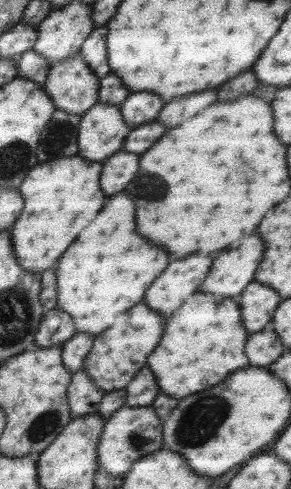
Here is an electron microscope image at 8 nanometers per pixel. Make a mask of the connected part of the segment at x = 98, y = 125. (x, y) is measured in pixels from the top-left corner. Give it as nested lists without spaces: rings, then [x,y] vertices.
[[[97,102],[81,116],[78,155],[87,161],[102,163],[122,150],[129,132],[121,115],[121,105]]]

